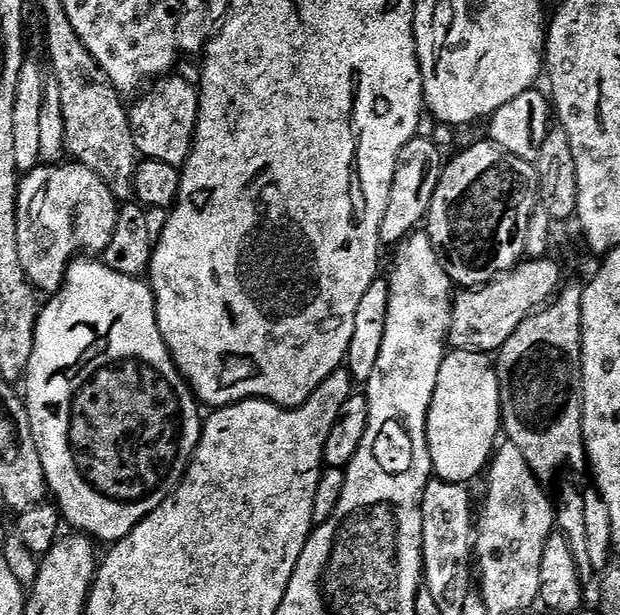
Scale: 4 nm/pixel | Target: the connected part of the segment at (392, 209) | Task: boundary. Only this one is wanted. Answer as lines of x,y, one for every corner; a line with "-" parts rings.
417,134
406,146
402,146
402,154
398,154
398,166
394,170
394,186
390,190
390,202
386,202
386,214
382,214
382,230
380,231
381,245
399,245
401,240
412,235
427,221
430,202
434,198
434,190
438,190
440,175
444,172
446,156
440,153
440,148
432,140
427,140
424,134

